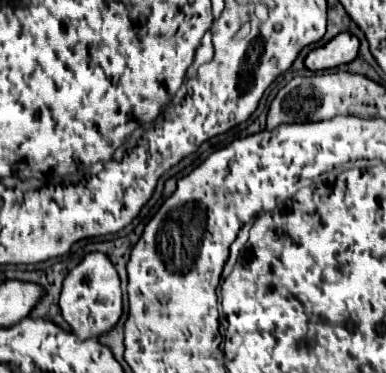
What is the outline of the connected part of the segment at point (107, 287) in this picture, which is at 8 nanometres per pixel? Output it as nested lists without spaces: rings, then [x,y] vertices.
[[[90,252],[74,270],[70,270],[60,294],[60,310],[62,310],[62,318],[68,322],[68,326],[78,336],[78,340],[98,338],[110,332],[114,324],[118,324],[122,316],[120,278],[106,254]]]

